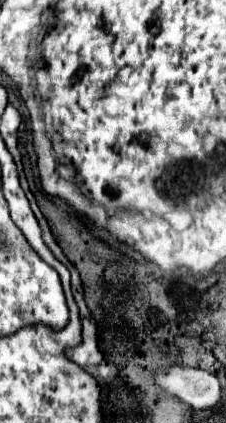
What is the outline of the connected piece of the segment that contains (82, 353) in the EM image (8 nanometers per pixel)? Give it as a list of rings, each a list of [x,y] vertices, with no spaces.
[[[83,303],[81,305],[81,323],[83,323],[83,341],[77,347],[69,347],[65,351],[67,359],[71,359],[73,363],[85,367],[85,365],[99,365],[101,363],[101,353],[97,349],[97,327],[95,323],[89,319],[87,309]]]

